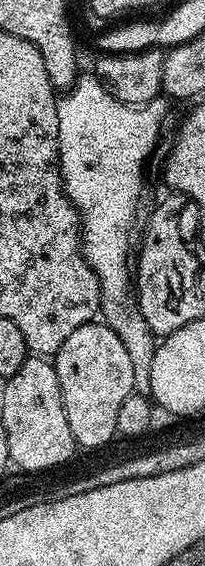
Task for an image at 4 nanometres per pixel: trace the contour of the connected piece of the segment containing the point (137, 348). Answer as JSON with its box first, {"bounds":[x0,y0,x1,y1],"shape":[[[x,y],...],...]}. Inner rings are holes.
{"bounds":[58,75,166,395],"shape":[[[93,75],[79,76],[71,89],[65,90],[61,94],[58,103],[58,168],[62,170],[62,185],[66,189],[66,194],[70,196],[70,202],[78,208],[80,214],[80,229],[82,232],[82,254],[86,256],[86,262],[92,267],[92,271],[96,271],[98,282],[102,288],[102,303],[100,313],[108,322],[110,328],[116,331],[116,335],[120,335],[120,339],[124,343],[128,355],[132,359],[132,379],[134,380],[134,392],[143,395],[150,392],[150,372],[152,371],[152,359],[156,348],[155,334],[144,323],[144,319],[138,316],[132,301],[132,249],[130,253],[130,232],[134,229],[134,220],[138,217],[138,200],[142,197],[142,176],[146,173],[146,160],[150,157],[150,152],[158,145],[158,136],[162,133],[162,120],[166,117],[165,100],[149,101],[147,105],[129,105],[120,99],[113,97],[110,92],[102,85],[102,82]]]}

